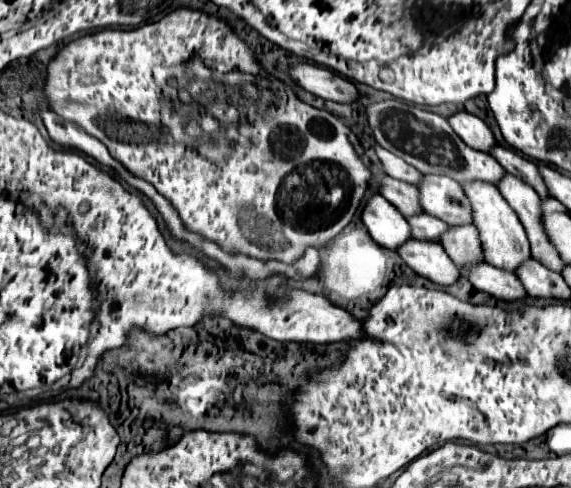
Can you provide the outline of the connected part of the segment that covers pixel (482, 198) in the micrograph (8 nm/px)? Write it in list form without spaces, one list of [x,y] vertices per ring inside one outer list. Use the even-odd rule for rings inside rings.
[[[473,182],[473,184],[463,184],[463,188],[473,206],[473,224],[477,226],[477,230],[481,234],[485,260],[501,270],[515,272],[525,260],[531,258],[529,240],[527,240],[527,234],[523,230],[523,224],[519,222],[517,214],[507,204],[507,200],[501,196],[501,192],[497,192],[497,188],[493,184]]]

